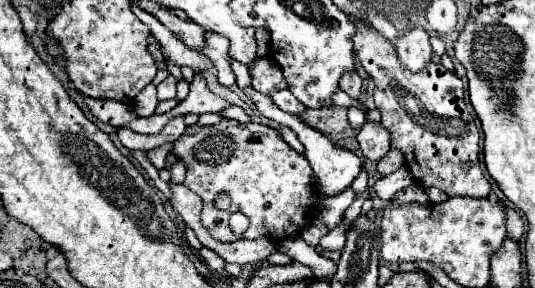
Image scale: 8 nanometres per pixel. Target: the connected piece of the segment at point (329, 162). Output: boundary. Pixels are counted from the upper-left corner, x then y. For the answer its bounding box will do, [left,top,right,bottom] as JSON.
[244,86,362,196]

